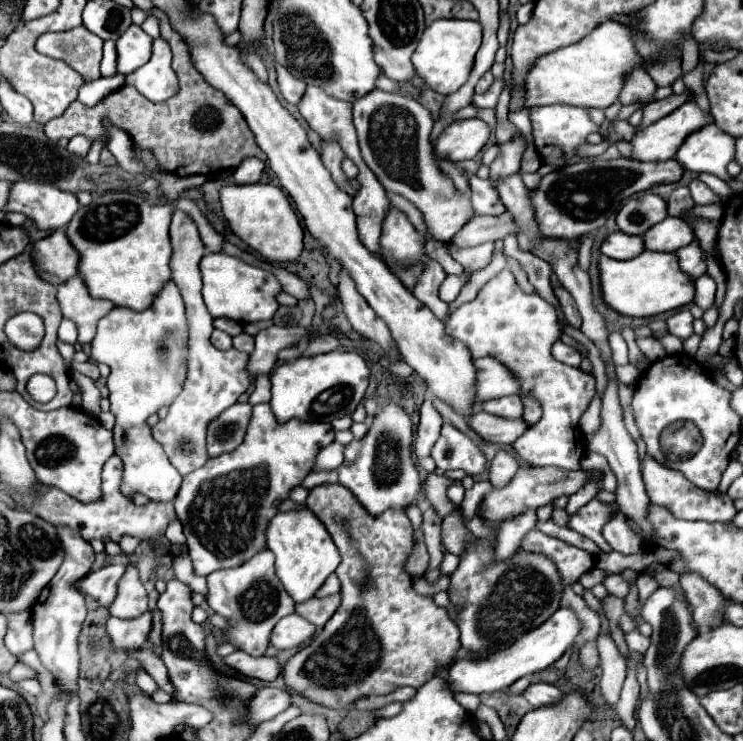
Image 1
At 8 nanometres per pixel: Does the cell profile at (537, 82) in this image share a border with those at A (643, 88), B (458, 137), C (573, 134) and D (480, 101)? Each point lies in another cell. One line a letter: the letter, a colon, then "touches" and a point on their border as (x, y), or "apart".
A: touches (624, 80)
B: apart
C: touches (560, 103)
D: apart

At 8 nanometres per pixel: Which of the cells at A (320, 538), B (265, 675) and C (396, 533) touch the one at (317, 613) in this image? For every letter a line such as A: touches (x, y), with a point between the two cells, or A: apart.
A: touches (305, 600)
B: apart
C: touches (333, 613)

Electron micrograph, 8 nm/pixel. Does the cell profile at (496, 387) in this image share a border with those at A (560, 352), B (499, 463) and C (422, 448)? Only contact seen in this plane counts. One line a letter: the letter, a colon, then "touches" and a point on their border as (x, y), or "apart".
A: apart
B: apart
C: apart

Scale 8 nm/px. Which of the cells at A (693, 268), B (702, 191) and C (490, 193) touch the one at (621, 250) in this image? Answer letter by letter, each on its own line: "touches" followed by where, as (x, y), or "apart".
A: apart
B: apart
C: apart

